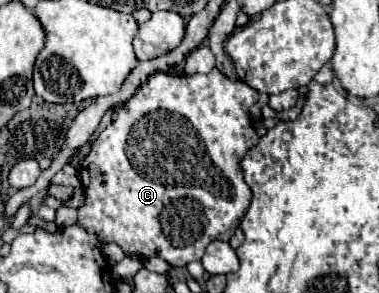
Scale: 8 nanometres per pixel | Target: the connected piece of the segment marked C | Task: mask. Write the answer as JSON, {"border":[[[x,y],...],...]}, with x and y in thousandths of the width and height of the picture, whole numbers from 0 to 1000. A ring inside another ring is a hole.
{"border":[[[559,235],[554,249],[538,249],[538,256],[475,256],[475,263],[470,256],[454,263],[438,249],[396,256],[391,276],[380,290],[369,290],[369,304],[322,365],[306,372],[306,392],[301,392],[306,406],[253,468],[232,536],[211,563],[211,611],[216,611],[227,686],[206,713],[206,754],[237,795],[259,795],[259,809],[274,829],[317,836],[317,850],[332,870],[359,870],[369,884],[412,870],[412,877],[427,877],[454,911],[491,911],[491,898],[501,898],[501,891],[528,891],[538,870],[538,850],[554,823],[570,823],[570,816],[607,823],[607,809],[628,782],[628,768],[633,768],[633,754],[660,700],[660,679],[665,679],[665,652],[644,618],[644,584],[639,584],[633,556],[639,556],[639,536],[654,522],[654,509],[681,488],[681,461],[670,447],[665,399],[654,386],[660,358],[670,358],[675,338],[681,338],[675,304],[665,304],[644,276],[602,270],[575,235]]]}

